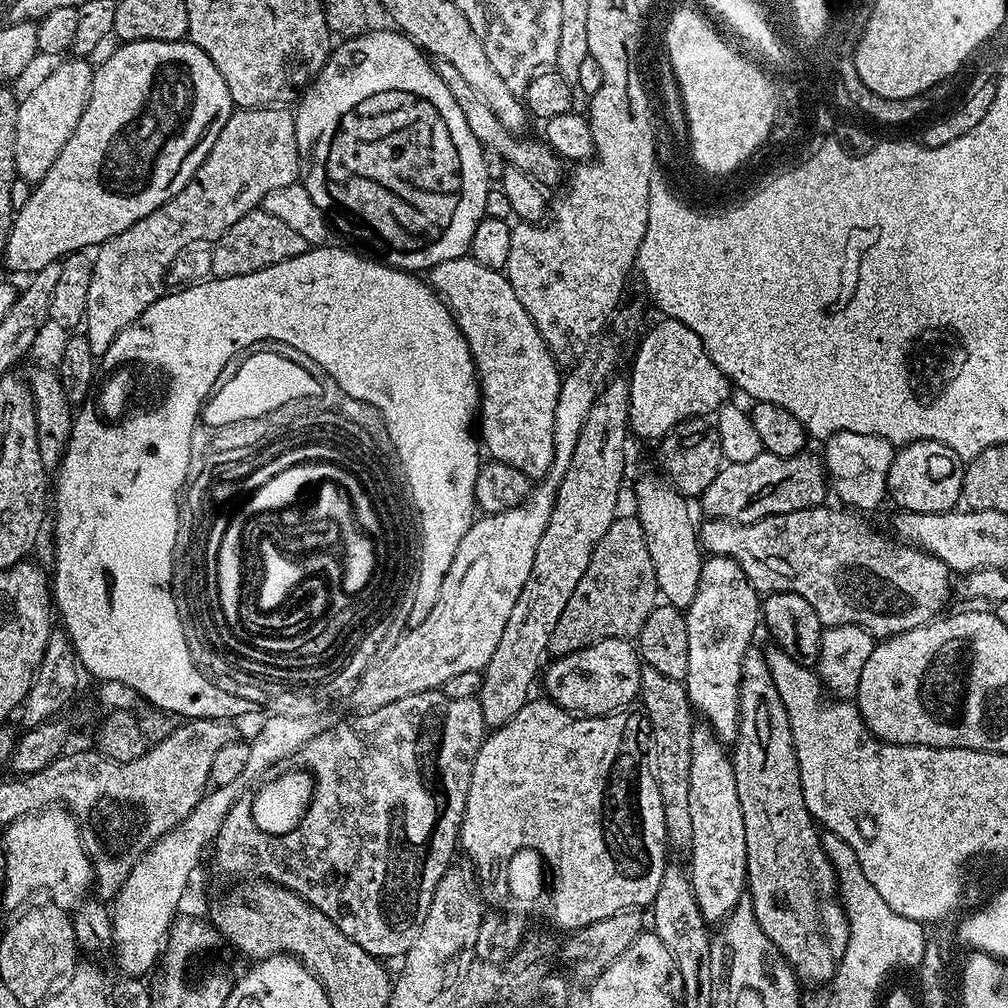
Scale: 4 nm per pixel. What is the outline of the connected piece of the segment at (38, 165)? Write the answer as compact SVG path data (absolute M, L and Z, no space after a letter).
M71 58L72 60L65 59L63 62L65 64L60 64L48 77L45 78L41 84L36 84L32 88L32 93L28 97L23 97L20 100L20 105L18 106L18 122L16 123L16 133L14 134L14 162L16 163L16 174L21 180L26 180L29 182L35 182L46 174L46 170L50 170L50 166L54 166L54 158L58 158L58 154L62 150L62 146L66 146L66 142L70 138L70 134L74 134L74 126L78 126L78 118L82 118L84 113L84 107L88 101L88 95L92 89L92 73L94 71L93 65L88 65L89 61L84 58Z

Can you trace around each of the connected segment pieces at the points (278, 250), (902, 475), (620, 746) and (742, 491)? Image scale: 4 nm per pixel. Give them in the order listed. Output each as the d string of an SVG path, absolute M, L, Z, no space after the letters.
M262 210L248 212L211 245L211 275L216 278L234 278L242 274L254 274L258 270L266 270L266 266L286 262L286 258L294 258L309 247L302 234L297 234L292 227L286 226L286 222L274 218L274 214L266 214Z
M915 440L893 455L888 475L888 496L905 512L951 512L964 495L966 464L942 442Z
M547 698L529 699L526 706L522 706L522 710L518 710L518 714L514 714L514 718L510 718L510 722L506 722L506 726L489 731L485 735L484 742L478 750L478 758L474 762L474 770L470 778L470 790L466 798L466 810L464 811L464 820L460 824L460 835L458 837L458 844L461 849L465 848L468 851L468 856L476 864L494 864L499 865L503 858L512 852L513 848L519 847L521 844L536 845L540 848L539 853L545 854L545 862L552 868L553 872L553 896L551 898L555 909L554 916L551 918L551 923L556 924L561 930L575 930L578 928L590 926L592 923L598 922L600 919L610 918L611 915L616 915L619 912L626 912L629 910L640 910L651 905L652 900L658 894L658 886L662 886L662 874L664 873L664 865L666 857L664 857L664 848L666 849L666 833L664 831L664 811L662 810L662 794L658 794L658 782L654 782L654 774L652 773L652 761L646 749L650 744L650 737L652 735L652 726L648 723L648 716L636 706L629 706L619 712L609 712L606 716L574 716L571 712L565 710L562 706L558 706L556 701Z
M762 451L758 454L758 458L753 458L751 462L725 463L710 486L707 486L698 497L698 503L704 507L703 515L718 520L729 520L732 524L753 524L767 516L821 507L825 503L824 495L829 495L830 484L826 479L823 463L817 457L815 460L808 455L775 456Z

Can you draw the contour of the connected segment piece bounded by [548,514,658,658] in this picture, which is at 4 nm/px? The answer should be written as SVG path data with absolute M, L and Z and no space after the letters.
M621 515L612 523L610 530L602 534L590 558L590 566L586 566L586 574L582 574L574 594L570 594L570 602L566 602L566 610L562 610L558 626L554 626L554 634L548 643L549 653L559 658L606 638L627 640L639 637L646 618L650 618L657 603L658 589L654 578L654 562L650 562L650 550L646 550L646 534L635 515Z

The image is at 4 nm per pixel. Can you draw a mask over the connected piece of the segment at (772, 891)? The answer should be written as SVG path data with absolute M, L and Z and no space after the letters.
M748 648L742 658L740 725L730 752L738 786L738 803L742 806L742 822L746 826L746 892L766 938L770 938L770 942L779 950L792 971L801 981L809 980L812 984L823 985L831 981L836 967L842 962L842 956L846 954L848 915L845 914L838 895L836 871L830 858L826 858L821 833L802 794L798 758L786 706L782 706L782 698L770 678L770 668L764 652L758 648Z

